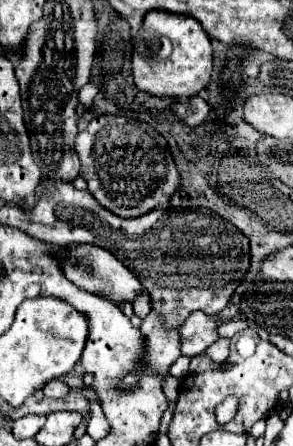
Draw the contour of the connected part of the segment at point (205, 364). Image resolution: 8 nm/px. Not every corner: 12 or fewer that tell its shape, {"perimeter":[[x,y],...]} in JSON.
{"perimeter":[[209,357],[191,359],[189,373],[222,370],[227,362],[214,363]]}

